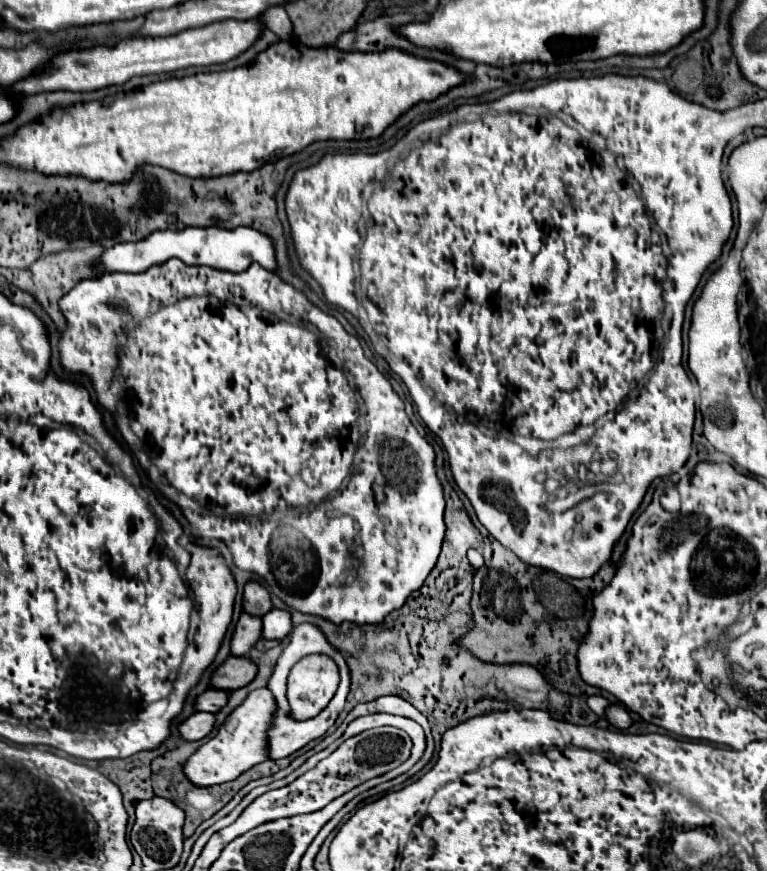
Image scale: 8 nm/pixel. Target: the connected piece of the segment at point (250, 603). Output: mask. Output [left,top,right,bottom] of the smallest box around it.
[244,581,272,617]

